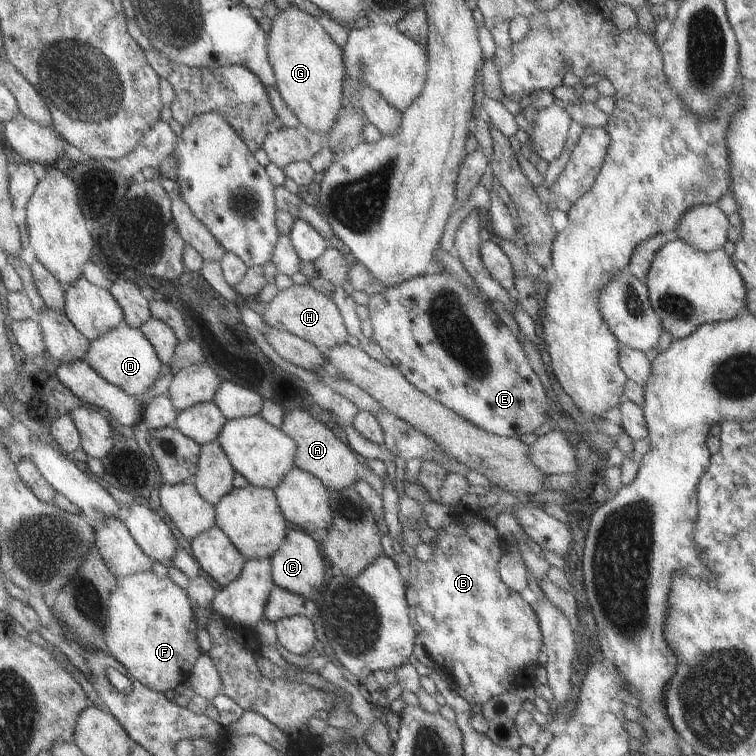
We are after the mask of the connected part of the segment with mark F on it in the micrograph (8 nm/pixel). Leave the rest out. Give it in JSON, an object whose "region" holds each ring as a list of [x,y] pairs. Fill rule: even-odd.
{"region":[[[146,571],[116,578],[116,588],[107,602],[107,622],[103,628],[103,649],[129,672],[128,677],[140,681],[150,690],[159,693],[174,690],[189,678],[191,668],[202,651],[196,641],[198,623],[186,590],[170,578],[159,578],[153,571]]]}

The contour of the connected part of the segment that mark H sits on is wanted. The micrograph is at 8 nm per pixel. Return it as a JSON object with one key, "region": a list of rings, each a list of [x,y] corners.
{"region":[[[293,283],[290,288],[278,291],[260,315],[268,326],[296,335],[321,350],[344,344],[349,336],[340,311],[332,298],[318,292],[310,283],[304,285]]]}

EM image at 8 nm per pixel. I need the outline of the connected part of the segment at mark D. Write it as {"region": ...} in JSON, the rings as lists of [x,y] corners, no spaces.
{"region":[[[122,321],[115,329],[95,338],[87,348],[84,360],[106,382],[121,388],[126,394],[142,396],[153,386],[160,374],[162,362],[150,341],[139,328],[132,328]]]}

